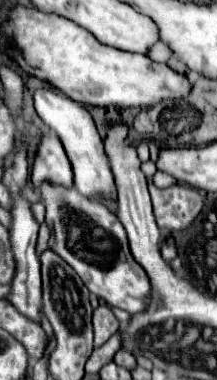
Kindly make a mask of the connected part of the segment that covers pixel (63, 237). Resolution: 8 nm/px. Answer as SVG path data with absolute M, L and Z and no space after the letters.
M42 183L40 193L46 207L46 225L52 231L48 247L60 255L78 273L78 277L82 277L90 293L112 307L128 311L130 315L144 311L150 301L150 279L130 255L126 231L118 217L104 205L84 199L84 195L74 187Z

